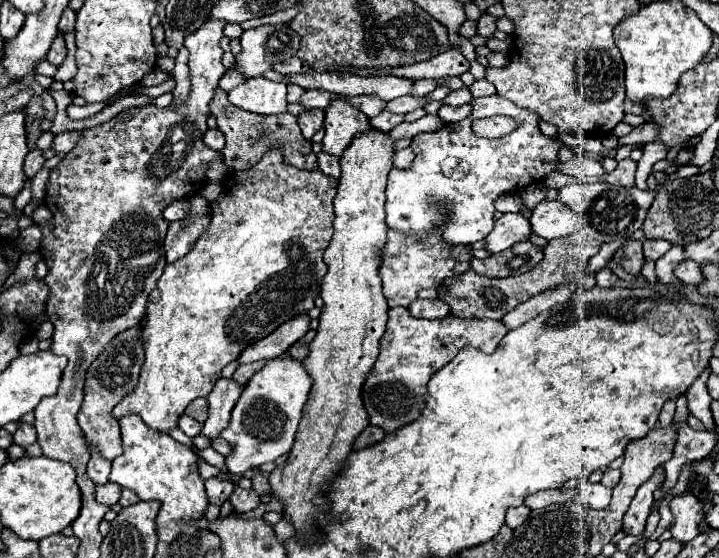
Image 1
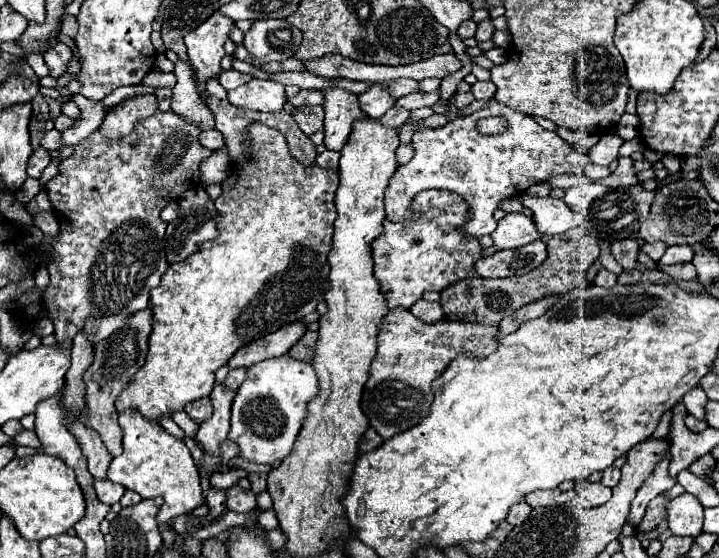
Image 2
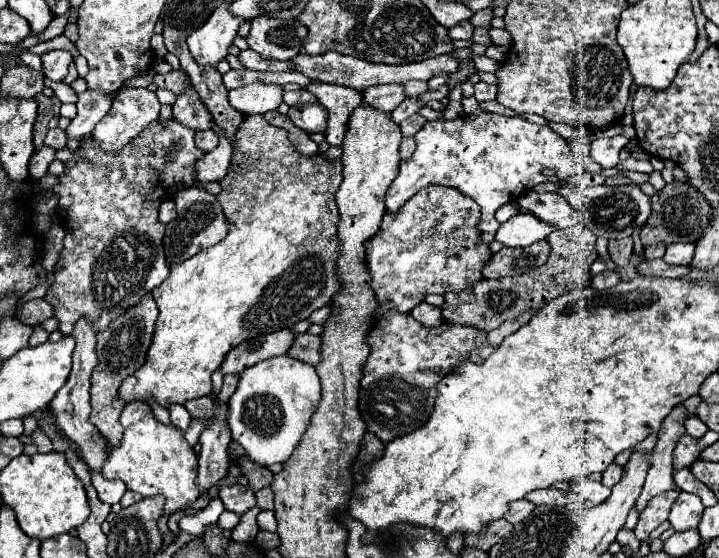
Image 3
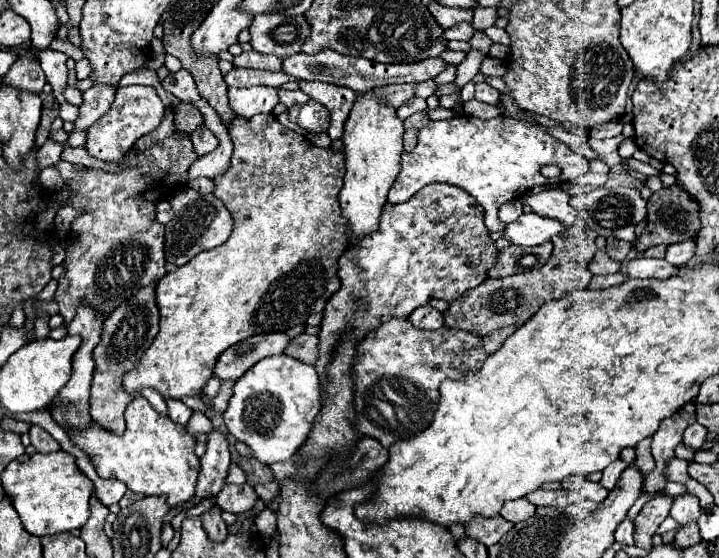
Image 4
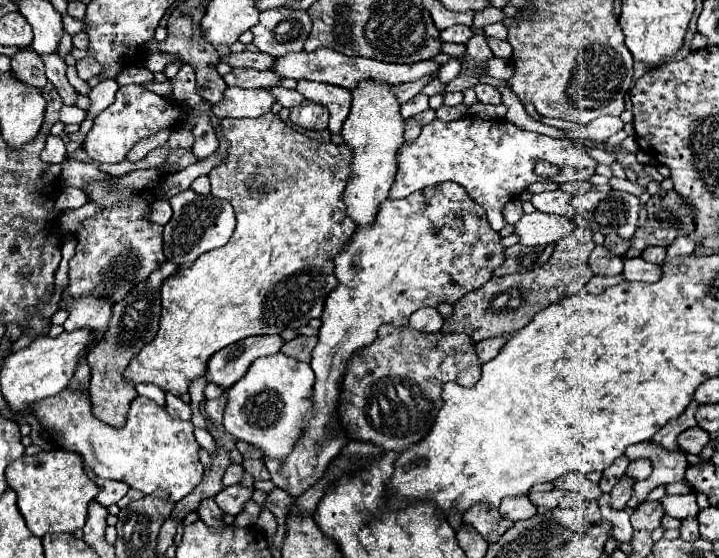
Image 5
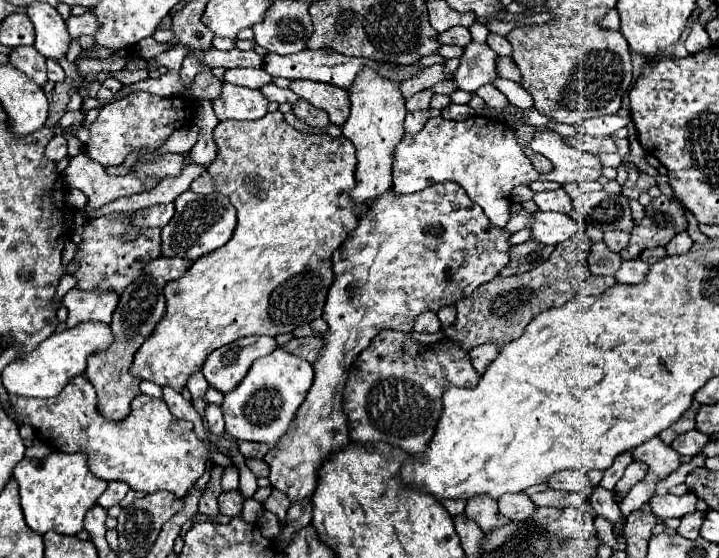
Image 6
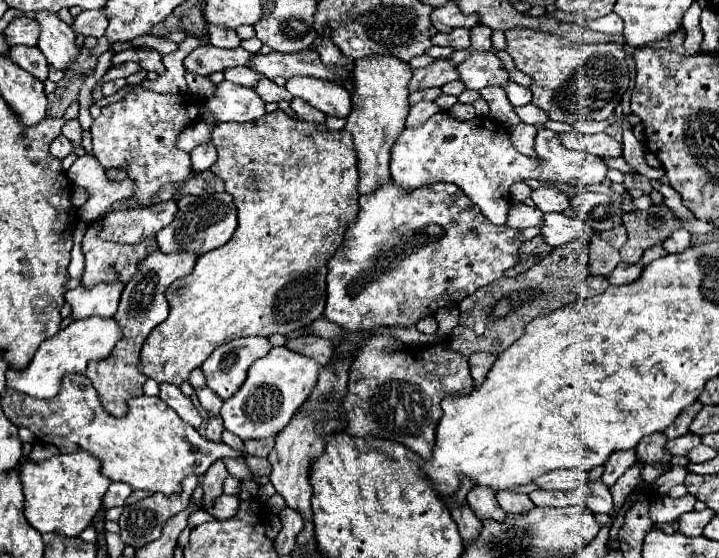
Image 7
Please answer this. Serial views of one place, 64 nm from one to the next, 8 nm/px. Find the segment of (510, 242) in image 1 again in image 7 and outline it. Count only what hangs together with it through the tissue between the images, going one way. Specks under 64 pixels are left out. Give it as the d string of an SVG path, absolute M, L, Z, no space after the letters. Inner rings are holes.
M558 212L544 214L544 222L540 226L540 232L550 246L562 246L562 244L576 240L576 238L590 242L590 238L596 234L596 230L592 230L580 218L570 218L566 214L558 214Z

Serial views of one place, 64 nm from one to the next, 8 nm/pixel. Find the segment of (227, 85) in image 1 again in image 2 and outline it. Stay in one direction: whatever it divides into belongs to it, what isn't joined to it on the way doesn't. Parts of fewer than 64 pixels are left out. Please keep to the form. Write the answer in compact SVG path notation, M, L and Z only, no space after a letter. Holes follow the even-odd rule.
M232 68L232 70L226 70L226 72L222 72L222 74L218 76L220 84L222 84L226 90L232 90L232 88L236 88L236 86L242 86L242 84L250 82L252 78L254 78L252 74L242 74L242 72L236 72L234 68Z

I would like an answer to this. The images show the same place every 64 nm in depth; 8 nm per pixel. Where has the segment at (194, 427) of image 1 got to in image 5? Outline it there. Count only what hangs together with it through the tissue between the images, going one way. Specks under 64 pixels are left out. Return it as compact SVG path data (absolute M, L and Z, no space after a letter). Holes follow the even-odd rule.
M166 394L166 410L172 418L180 418L180 420L190 420L192 418L192 410L190 410L190 404L182 402L178 396L174 394Z

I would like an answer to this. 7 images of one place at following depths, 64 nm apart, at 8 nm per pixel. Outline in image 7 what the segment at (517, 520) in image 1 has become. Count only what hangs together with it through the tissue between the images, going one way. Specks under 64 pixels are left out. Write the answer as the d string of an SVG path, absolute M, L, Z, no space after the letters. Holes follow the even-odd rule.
M502 490L496 494L500 506L504 508L504 512L526 512L530 510L534 504L528 498L528 494L516 494L512 490Z

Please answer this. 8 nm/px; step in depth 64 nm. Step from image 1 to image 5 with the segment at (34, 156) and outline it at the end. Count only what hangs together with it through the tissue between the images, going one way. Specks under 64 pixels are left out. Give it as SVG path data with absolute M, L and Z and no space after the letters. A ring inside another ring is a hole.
M48 136L46 146L42 150L42 160L48 164L54 164L54 162L60 164L62 160L66 160L66 144L60 136Z

